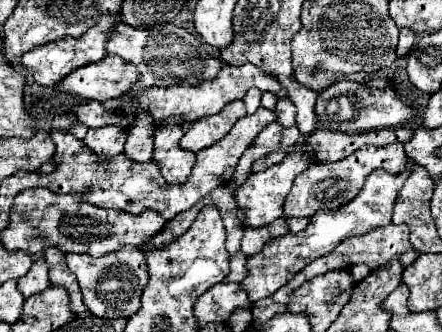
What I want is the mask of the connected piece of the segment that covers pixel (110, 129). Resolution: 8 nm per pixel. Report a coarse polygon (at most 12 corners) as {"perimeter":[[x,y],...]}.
{"perimeter":[[88,128],[82,144],[100,160],[124,154],[128,128]]}

